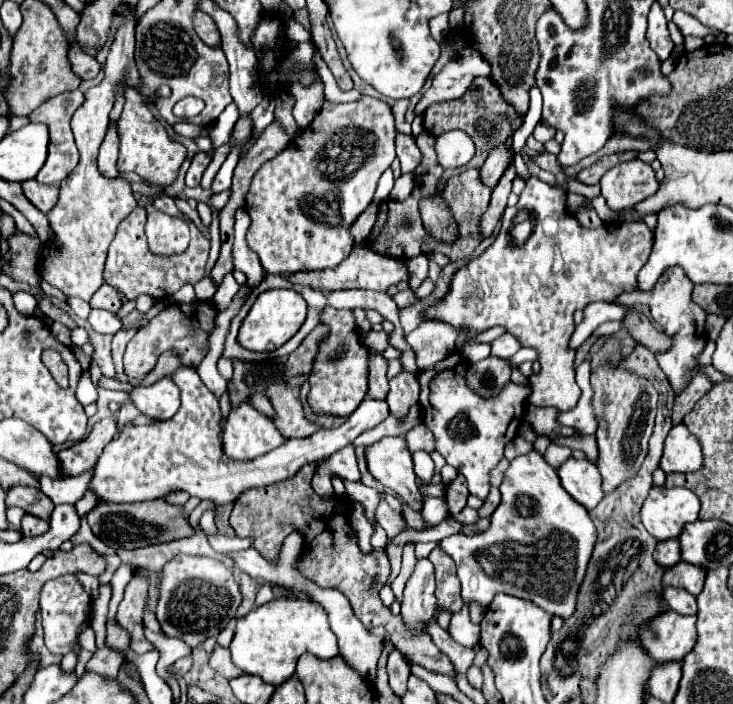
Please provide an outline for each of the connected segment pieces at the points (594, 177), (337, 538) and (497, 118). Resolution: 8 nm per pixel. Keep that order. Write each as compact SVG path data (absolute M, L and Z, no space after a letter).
M619 152L619 154L605 156L605 158L601 158L601 160L597 160L593 166L581 170L581 172L575 176L575 180L581 182L581 184L597 184L597 182L601 180L601 176L603 176L609 168L613 168L613 166L619 164L619 162L631 160L631 158L635 158L635 156L637 156L637 152Z
M317 462L305 464L293 478L285 482L277 482L273 486L247 490L235 502L233 512L229 516L229 524L239 538L253 538L253 548L267 558L269 562L279 558L283 540L291 532L299 532L303 536L303 548L295 562L295 568L311 582L321 588L335 588L347 596L353 606L355 616L363 622L365 628L375 628L383 624L387 628L387 636L393 646L411 658L411 662L425 666L431 672L455 676L451 660L433 644L429 634L413 634L411 628L405 626L401 616L393 616L389 608L383 606L379 598L379 590L385 586L391 564L385 550L373 550L369 554L361 552L357 544L357 532L349 524L349 504L347 498L331 496L323 498L313 492L311 478L317 470Z
M479 76L473 80L471 88L467 90L467 94L463 98L431 104L423 114L423 126L433 136L439 136L447 130L463 130L465 134L469 134L477 146L477 152L475 152L475 158L467 166L479 168L485 162L487 154L493 148L497 148L499 144L503 144L505 136L509 136L513 130L517 130L521 126L521 120L517 120L517 116L513 114L513 106L505 104L499 90L489 82L489 78Z

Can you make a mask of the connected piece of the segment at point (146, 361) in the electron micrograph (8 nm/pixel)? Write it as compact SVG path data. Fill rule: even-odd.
M195 302L195 304L171 304L167 306L159 316L151 318L145 328L141 328L131 342L127 344L125 356L123 356L123 368L129 380L133 378L143 378L149 374L157 362L157 356L165 350L175 350L183 358L183 366L193 366L197 368L199 362L203 360L203 340L209 338L213 330L213 322L217 316L217 308L207 302ZM205 332L205 338L203 338Z

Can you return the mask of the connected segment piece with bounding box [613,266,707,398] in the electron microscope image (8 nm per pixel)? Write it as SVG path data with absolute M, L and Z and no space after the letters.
M675 266L669 268L661 274L659 282L655 284L655 288L651 292L631 292L631 294L621 294L613 300L613 304L623 304L623 306L631 306L631 302L641 302L641 304L649 304L651 306L651 316L655 322L659 322L665 330L665 334L669 334L673 338L673 350L667 350L665 354L657 354L659 366L665 372L675 398L685 390L685 386L689 386L697 364L697 358L701 356L703 348L705 348L705 310L701 310L701 306L697 306L691 300L691 290L693 290L693 282L689 282L689 278L685 276L685 272Z

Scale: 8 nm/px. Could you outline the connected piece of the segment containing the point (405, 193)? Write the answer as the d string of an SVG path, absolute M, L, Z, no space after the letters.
M403 174L401 178L395 180L395 186L391 190L391 198L393 200L405 200L405 198L409 198L413 194L415 188L417 188L417 184L415 184L413 176L411 174Z

